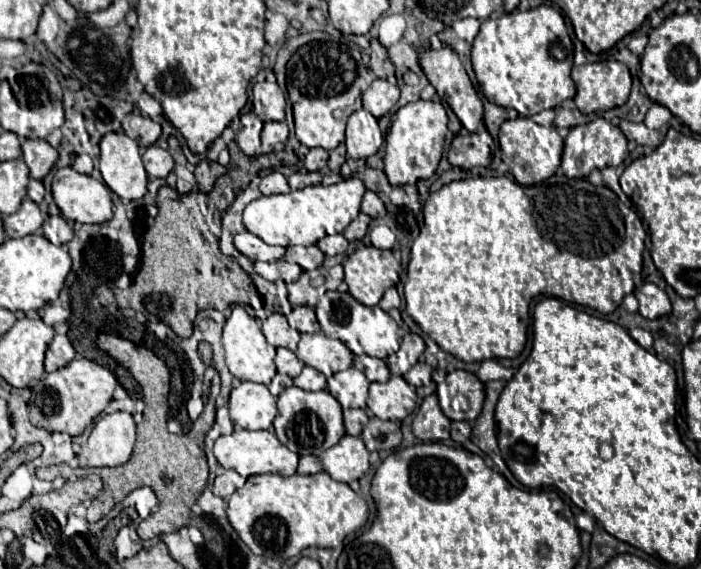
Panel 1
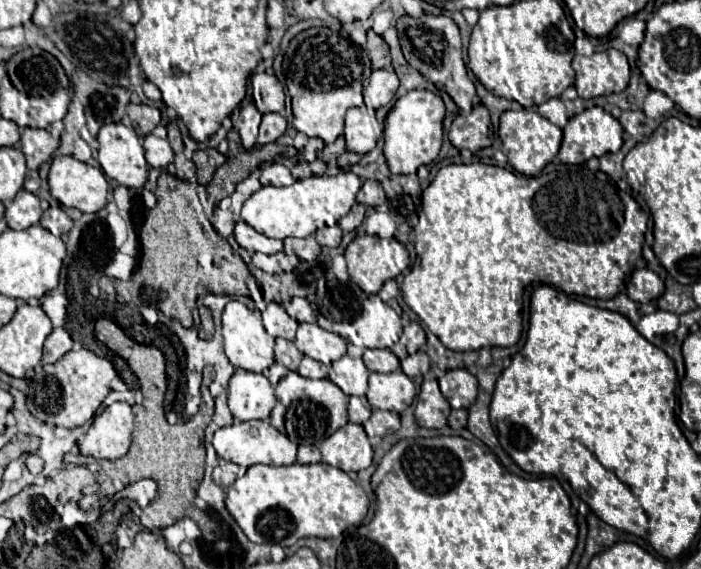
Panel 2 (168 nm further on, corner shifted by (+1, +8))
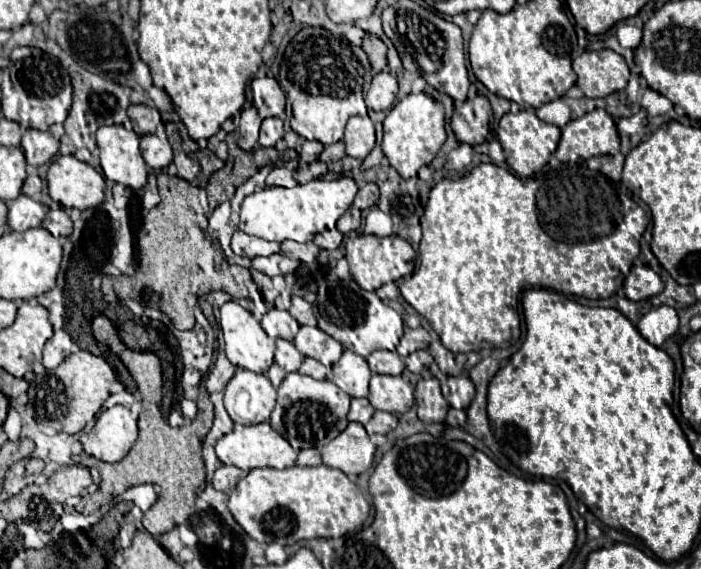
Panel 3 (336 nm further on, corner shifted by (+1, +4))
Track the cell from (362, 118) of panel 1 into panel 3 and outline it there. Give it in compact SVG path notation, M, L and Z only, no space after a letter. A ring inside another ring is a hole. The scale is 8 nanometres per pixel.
M352 117L344 131L345 152L350 157L364 159L375 146L374 123L370 117Z

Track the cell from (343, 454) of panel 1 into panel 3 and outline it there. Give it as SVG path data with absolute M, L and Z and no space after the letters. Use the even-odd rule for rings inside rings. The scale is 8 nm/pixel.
M350 423L322 449L322 463L346 475L360 475L372 467L374 445L360 423Z

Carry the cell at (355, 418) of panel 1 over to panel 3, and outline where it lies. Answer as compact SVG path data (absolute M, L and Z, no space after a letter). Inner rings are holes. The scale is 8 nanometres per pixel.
M352 399L348 421L356 421L356 423L366 425L370 421L372 413L374 413L374 407L370 405L368 399Z

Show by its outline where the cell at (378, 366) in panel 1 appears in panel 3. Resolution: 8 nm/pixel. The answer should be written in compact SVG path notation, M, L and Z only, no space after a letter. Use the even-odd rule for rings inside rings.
M374 351L366 361L368 361L372 373L402 375L402 371L404 371L404 361L400 359L398 353L392 353L392 351Z

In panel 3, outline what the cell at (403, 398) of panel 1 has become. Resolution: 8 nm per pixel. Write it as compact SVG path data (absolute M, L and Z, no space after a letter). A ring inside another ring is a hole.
M372 375L368 401L378 411L402 415L414 405L414 389L404 377Z

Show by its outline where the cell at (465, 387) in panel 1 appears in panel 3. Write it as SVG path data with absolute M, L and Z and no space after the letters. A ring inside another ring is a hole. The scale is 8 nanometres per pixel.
M468 375L448 377L441 390L450 407L455 409L467 409L474 399L474 383Z

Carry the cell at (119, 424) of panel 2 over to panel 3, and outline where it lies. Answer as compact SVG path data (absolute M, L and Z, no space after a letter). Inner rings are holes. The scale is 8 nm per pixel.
M114 405L98 415L96 425L86 435L84 451L100 461L116 463L130 451L136 437L138 427L132 411L128 407Z

